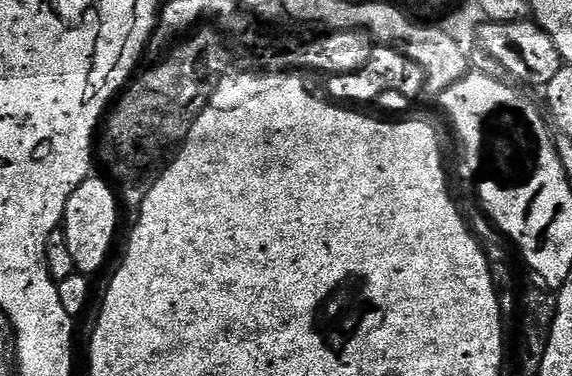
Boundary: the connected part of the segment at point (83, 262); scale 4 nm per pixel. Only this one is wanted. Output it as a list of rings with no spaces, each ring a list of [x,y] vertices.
[[[91,178],[84,181],[68,198],[64,231],[68,238],[68,250],[72,253],[75,269],[83,274],[95,274],[106,264],[114,235],[118,232],[118,208],[120,201],[105,179]]]

